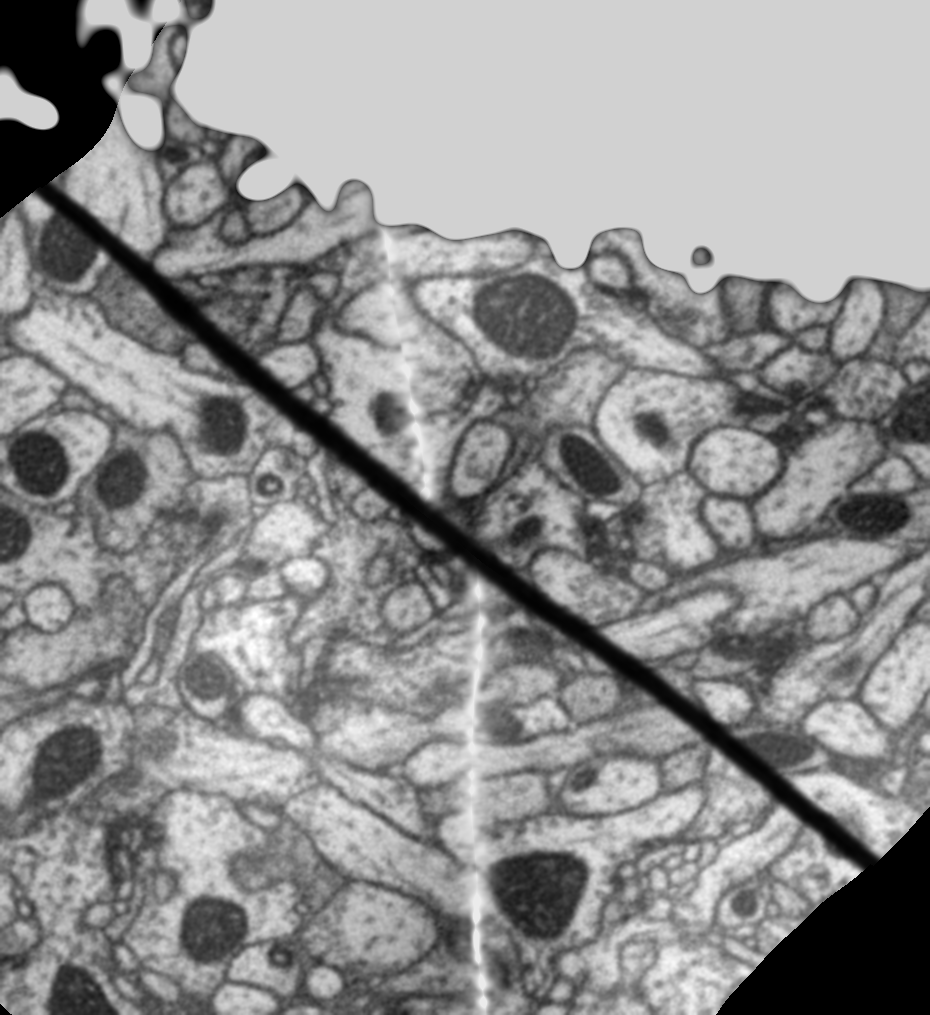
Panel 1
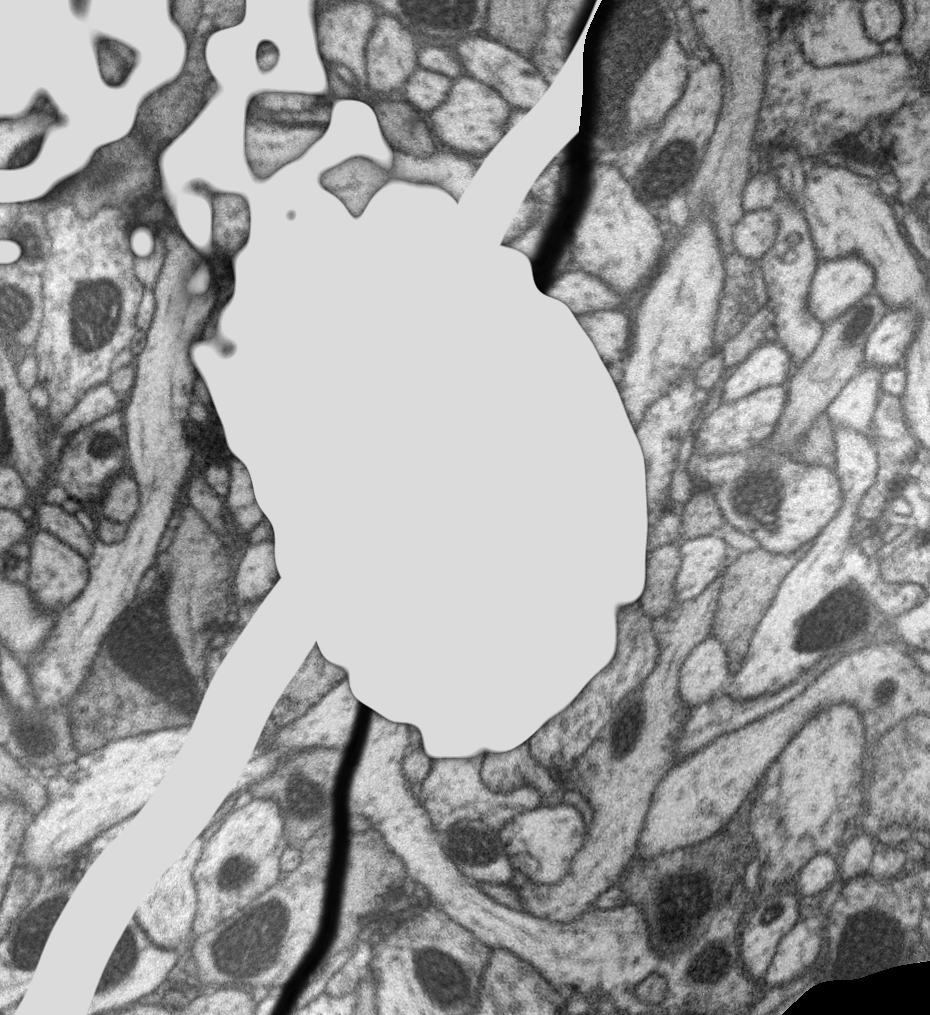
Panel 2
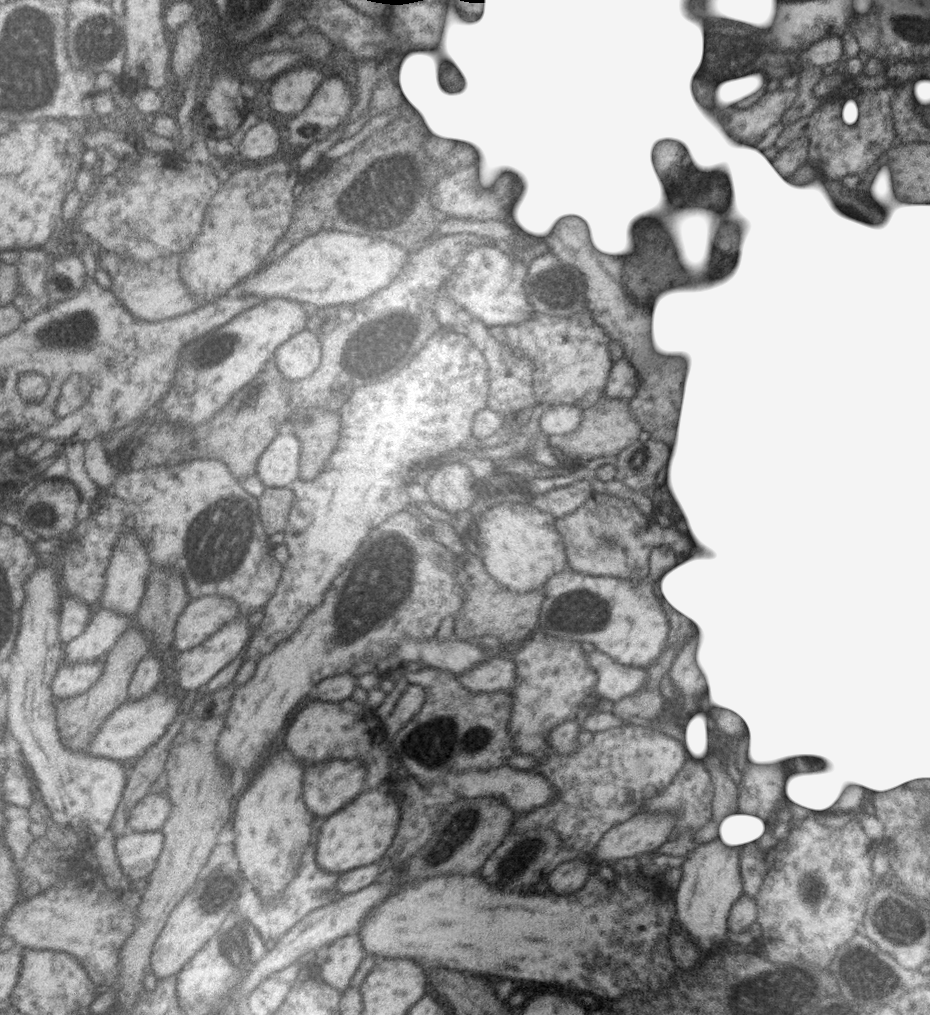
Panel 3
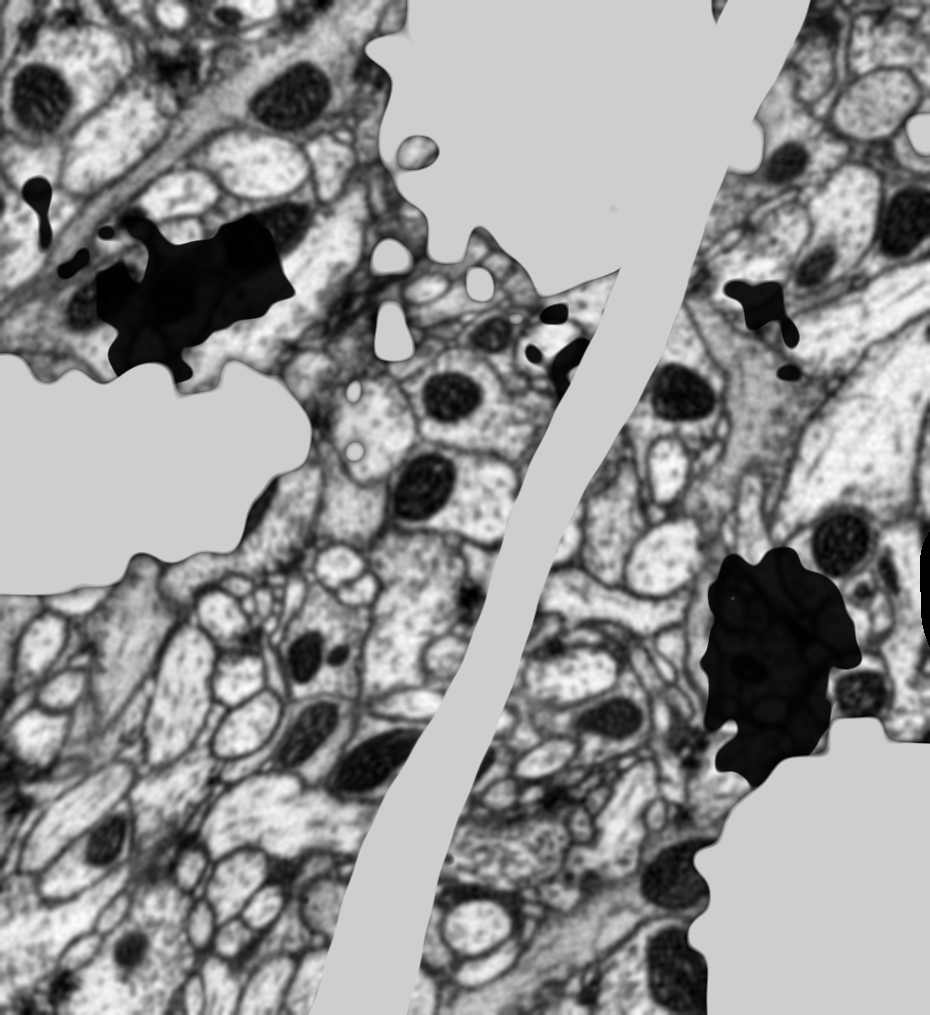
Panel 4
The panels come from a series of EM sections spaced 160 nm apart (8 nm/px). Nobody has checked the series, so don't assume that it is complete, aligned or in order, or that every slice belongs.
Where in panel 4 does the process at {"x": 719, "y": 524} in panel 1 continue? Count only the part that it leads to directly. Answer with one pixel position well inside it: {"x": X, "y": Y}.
{"x": 237, "y": 679}

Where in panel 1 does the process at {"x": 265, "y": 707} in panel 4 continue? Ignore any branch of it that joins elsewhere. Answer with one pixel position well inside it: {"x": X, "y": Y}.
{"x": 740, "y": 464}

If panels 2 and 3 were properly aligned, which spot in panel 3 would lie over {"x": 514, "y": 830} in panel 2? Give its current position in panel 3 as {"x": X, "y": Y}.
{"x": 505, "y": 305}

